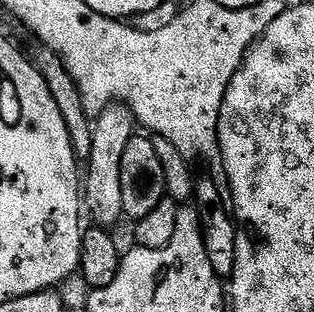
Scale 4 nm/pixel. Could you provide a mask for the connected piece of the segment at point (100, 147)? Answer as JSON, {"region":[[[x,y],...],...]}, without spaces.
{"region":[[[114,105],[106,109],[106,111],[100,112],[96,116],[95,122],[93,123],[93,152],[87,156],[87,163],[89,163],[89,175],[87,171],[87,178],[83,183],[83,199],[86,204],[89,203],[93,206],[93,211],[97,214],[96,222],[101,225],[110,225],[109,223],[122,222],[123,216],[125,214],[125,209],[123,207],[123,185],[121,184],[121,166],[123,165],[123,151],[127,149],[127,145],[132,141],[135,134],[135,120],[133,115],[130,113],[129,108],[124,105]]]}

